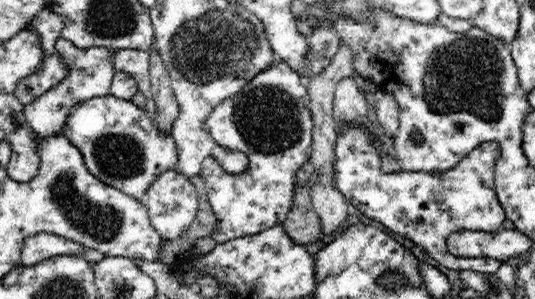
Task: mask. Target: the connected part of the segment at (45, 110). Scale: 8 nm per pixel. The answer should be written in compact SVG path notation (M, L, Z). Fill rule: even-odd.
M59 38L55 44L55 52L69 67L69 74L59 82L57 86L38 96L31 104L24 105L25 117L31 128L38 136L55 136L61 134L64 129L66 118L71 109L86 100L107 96L110 94L112 81L116 74L113 67L113 54L117 50L111 48L76 48L71 42Z

